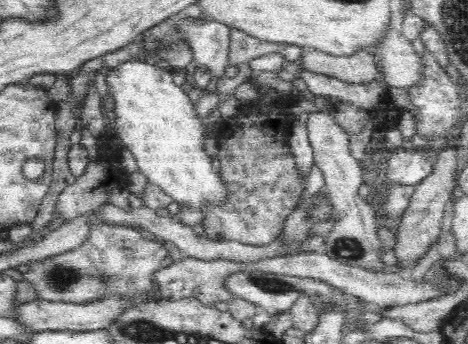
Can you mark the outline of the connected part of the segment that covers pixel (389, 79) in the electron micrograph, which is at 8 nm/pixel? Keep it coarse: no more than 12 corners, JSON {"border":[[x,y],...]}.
{"border":[[390,25],[380,45],[382,80],[408,88],[424,77],[424,62]]}

